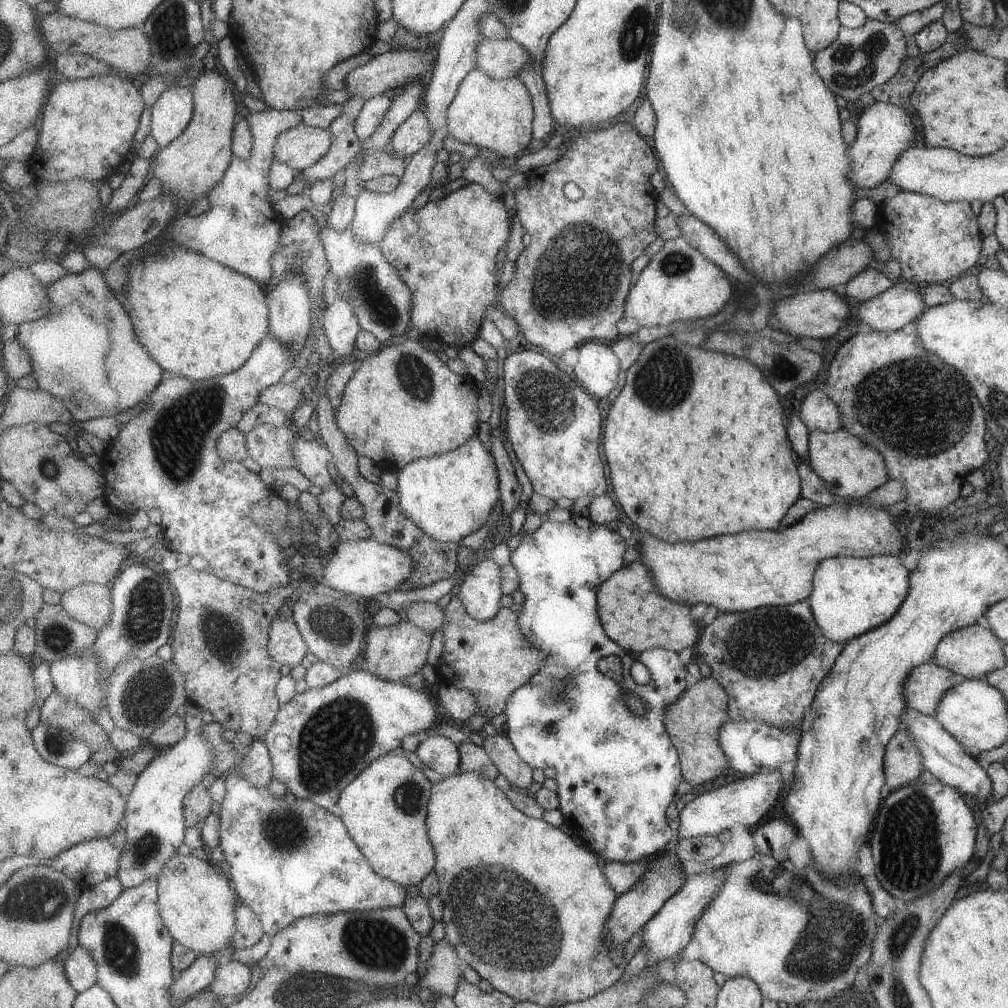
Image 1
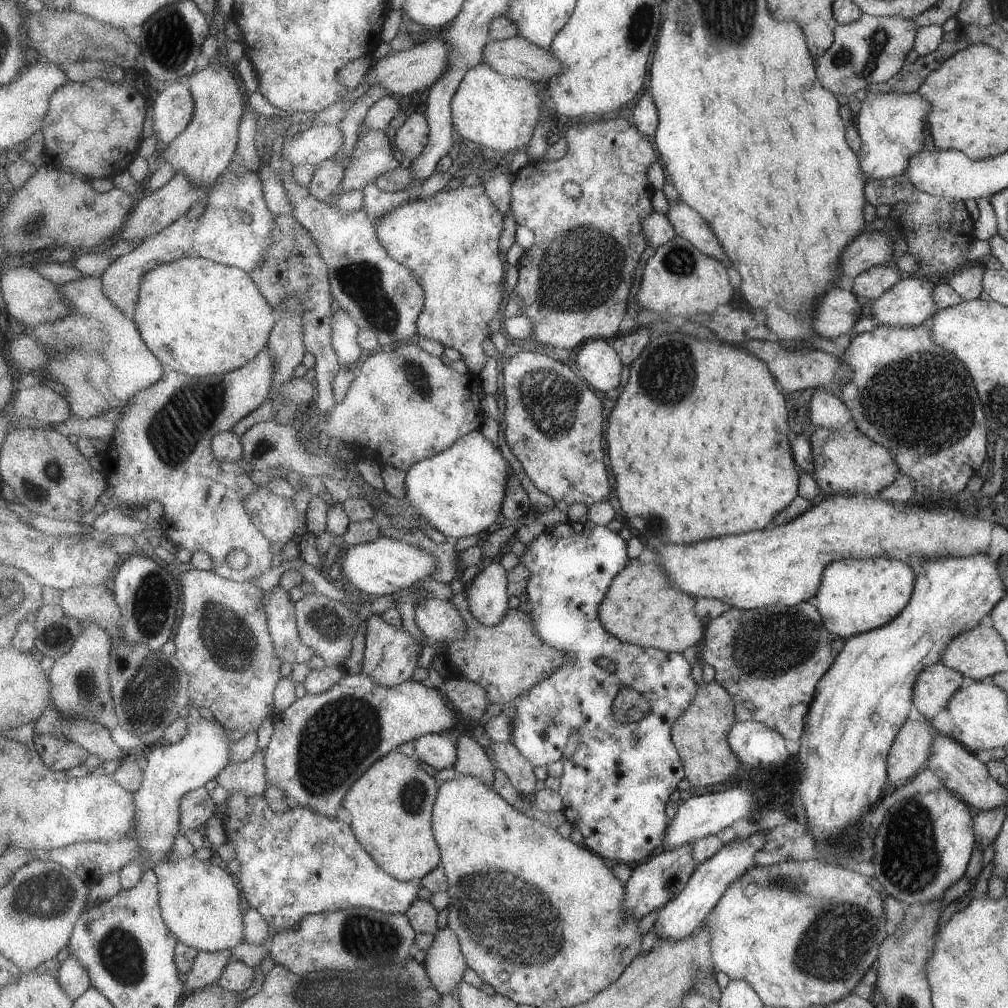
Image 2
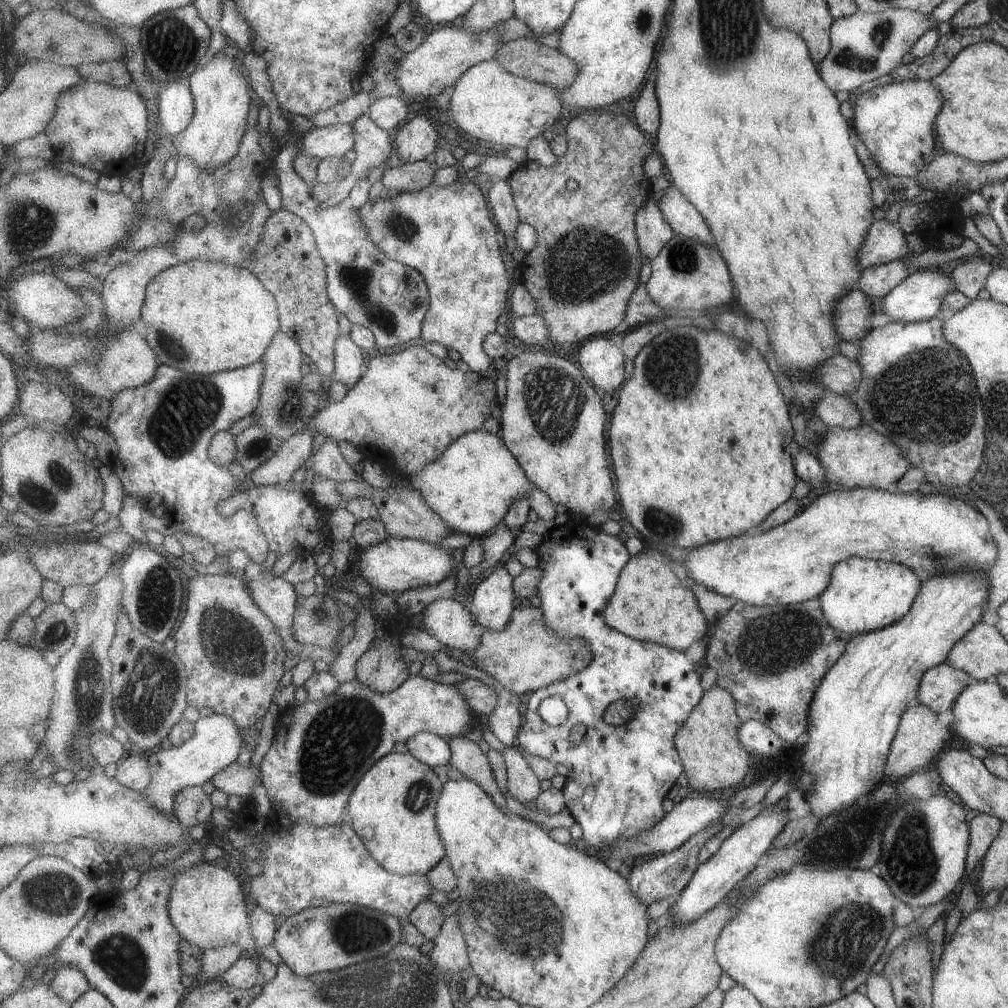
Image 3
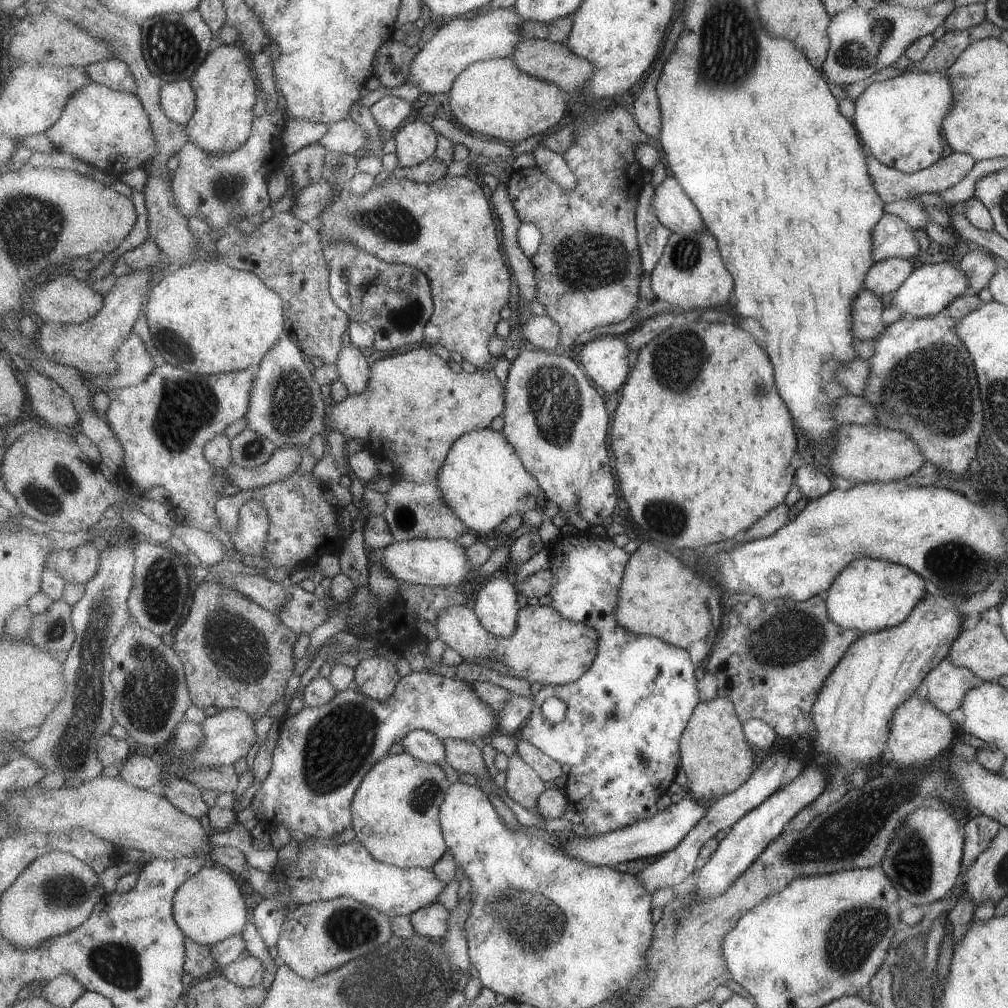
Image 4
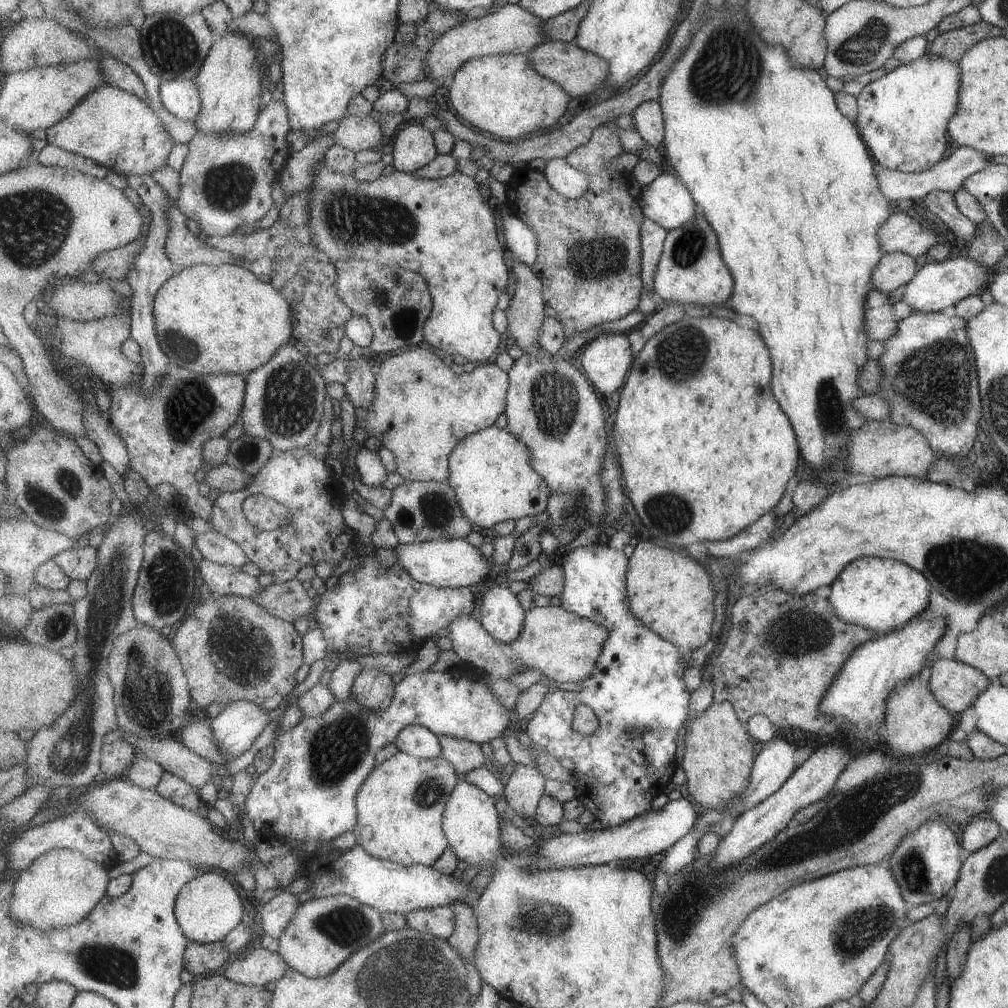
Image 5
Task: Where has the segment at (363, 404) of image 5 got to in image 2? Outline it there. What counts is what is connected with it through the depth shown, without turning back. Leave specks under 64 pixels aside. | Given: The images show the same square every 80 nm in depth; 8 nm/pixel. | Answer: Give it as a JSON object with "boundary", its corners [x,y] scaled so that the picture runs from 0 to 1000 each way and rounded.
{"boundary":[[[336,305],[330,313],[329,337],[339,365],[355,367],[364,353],[355,339],[357,327],[348,312]]]}

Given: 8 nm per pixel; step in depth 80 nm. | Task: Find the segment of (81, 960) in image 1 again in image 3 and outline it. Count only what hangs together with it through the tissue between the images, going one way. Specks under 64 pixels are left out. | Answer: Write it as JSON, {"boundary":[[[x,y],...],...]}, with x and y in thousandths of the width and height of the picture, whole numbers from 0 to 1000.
{"boundary":[[[72,956],[61,958],[50,968],[55,984],[70,996],[90,981],[86,968]]]}

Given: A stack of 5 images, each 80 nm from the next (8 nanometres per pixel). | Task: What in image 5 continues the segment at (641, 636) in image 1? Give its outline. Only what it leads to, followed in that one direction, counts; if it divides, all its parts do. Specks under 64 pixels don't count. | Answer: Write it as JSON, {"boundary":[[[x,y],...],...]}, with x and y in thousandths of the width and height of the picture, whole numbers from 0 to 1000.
{"boundary":[[[643,537],[632,540],[623,560],[623,588],[632,613],[660,635],[686,646],[703,637],[707,615],[703,567],[678,545],[668,548]]]}

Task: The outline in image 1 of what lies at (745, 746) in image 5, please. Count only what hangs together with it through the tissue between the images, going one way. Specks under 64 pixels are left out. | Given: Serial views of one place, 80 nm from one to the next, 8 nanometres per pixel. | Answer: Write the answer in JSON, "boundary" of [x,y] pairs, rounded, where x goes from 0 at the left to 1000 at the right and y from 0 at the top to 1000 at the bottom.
{"boundary":[[[697,672],[684,683],[670,698],[662,700],[660,718],[671,741],[682,777],[699,778],[708,774],[721,760],[715,741],[711,740],[711,724],[722,714],[722,692],[718,683],[706,672]]]}

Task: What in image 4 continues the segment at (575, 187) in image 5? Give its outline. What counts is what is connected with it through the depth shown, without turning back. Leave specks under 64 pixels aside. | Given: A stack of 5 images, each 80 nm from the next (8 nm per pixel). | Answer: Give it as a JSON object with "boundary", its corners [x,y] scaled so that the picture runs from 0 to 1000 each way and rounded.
{"boundary":[[[529,145],[525,147],[531,159],[531,165],[537,167],[550,180],[553,180],[560,188],[568,188],[572,185],[571,173],[566,169],[559,154],[549,151],[543,146]]]}

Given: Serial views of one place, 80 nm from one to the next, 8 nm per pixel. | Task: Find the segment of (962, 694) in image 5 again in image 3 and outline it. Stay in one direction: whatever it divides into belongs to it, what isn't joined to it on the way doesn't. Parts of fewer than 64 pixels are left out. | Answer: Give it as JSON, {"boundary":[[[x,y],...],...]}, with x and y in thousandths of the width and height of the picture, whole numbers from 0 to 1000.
{"boundary":[[[936,657],[918,667],[910,686],[910,697],[921,700],[927,707],[943,704],[948,692],[959,681],[969,676],[956,665]]]}

